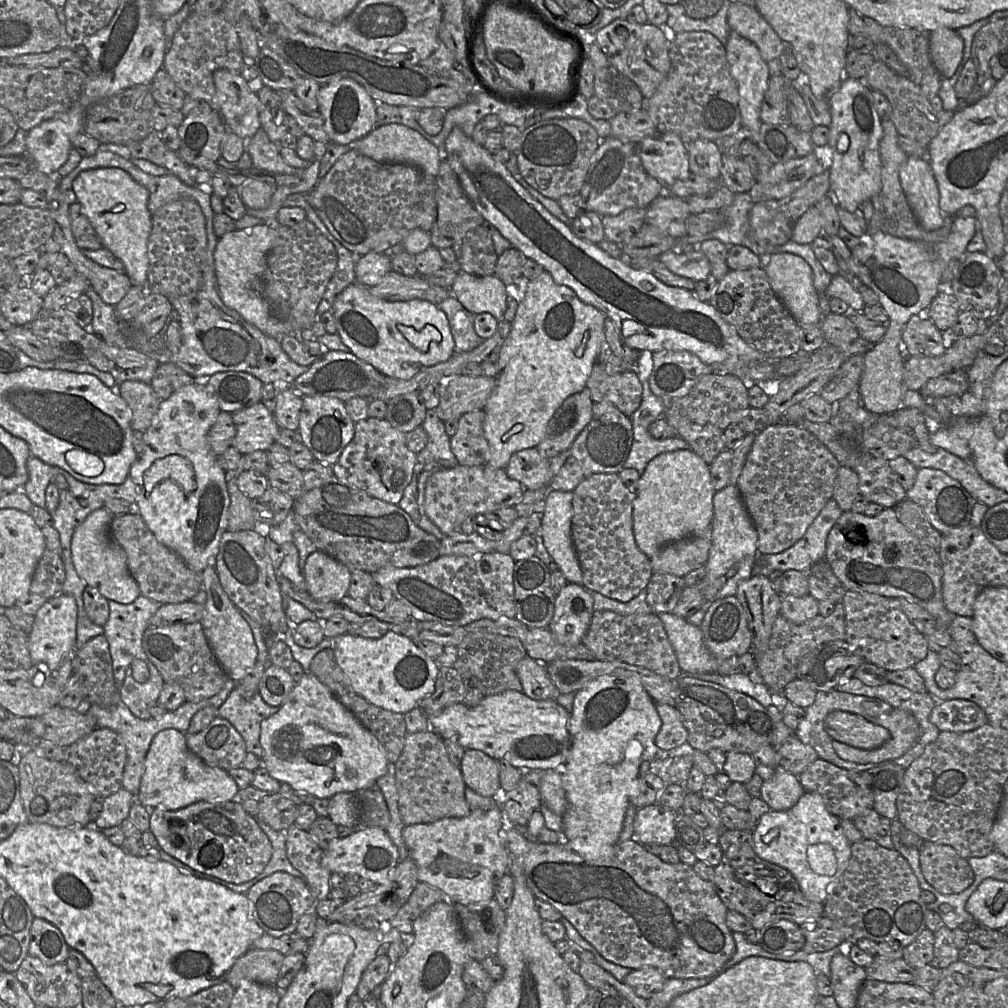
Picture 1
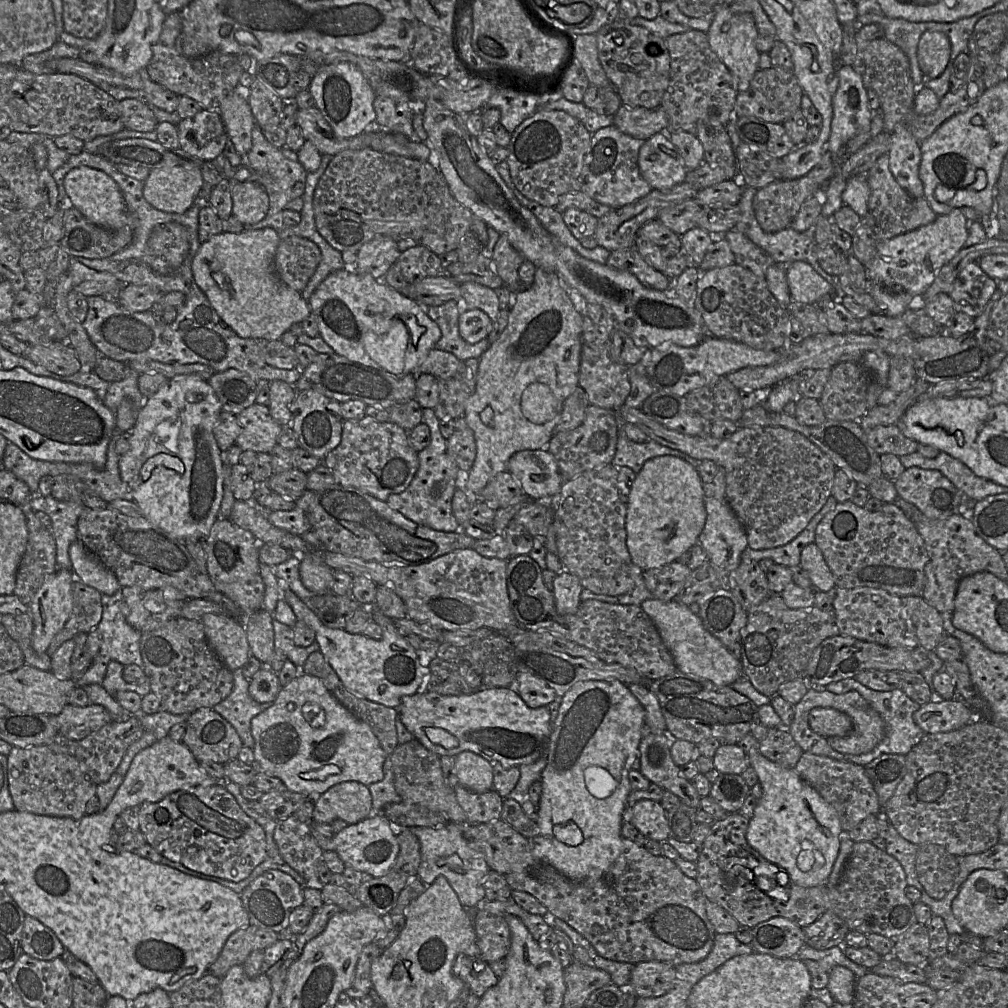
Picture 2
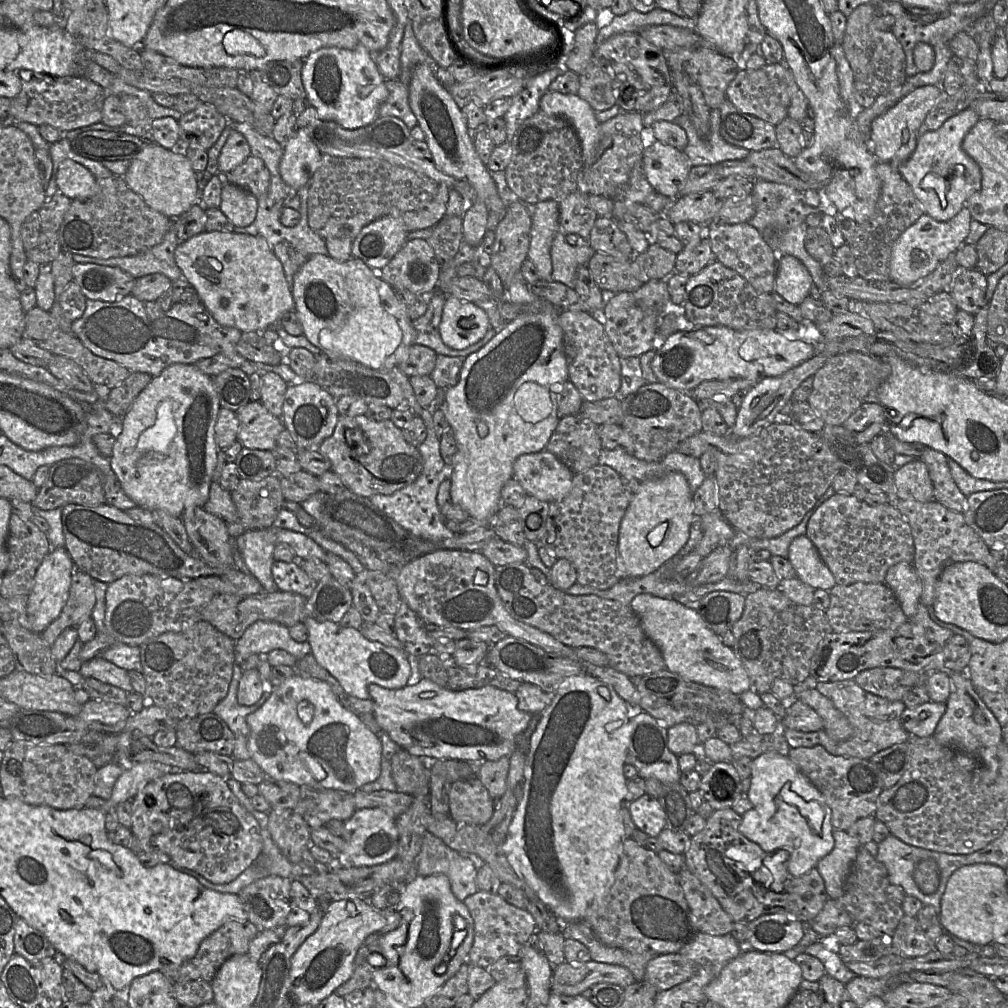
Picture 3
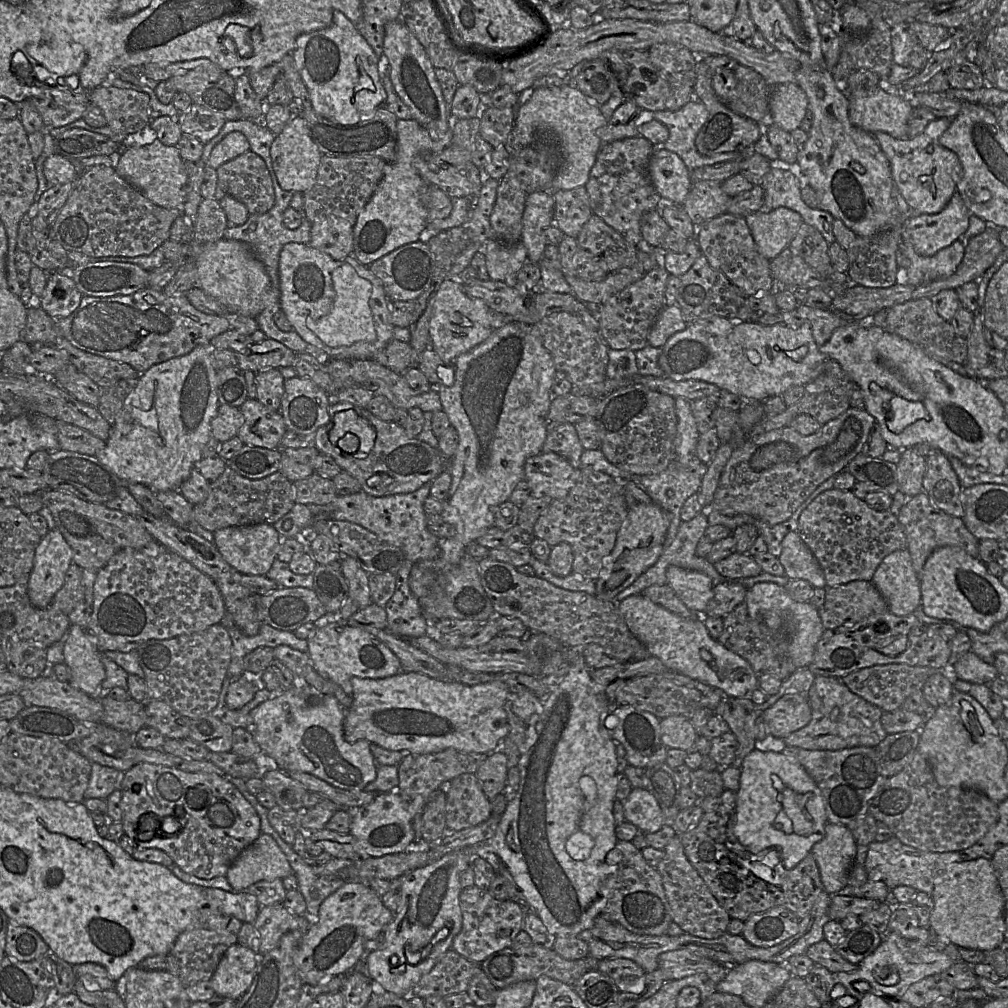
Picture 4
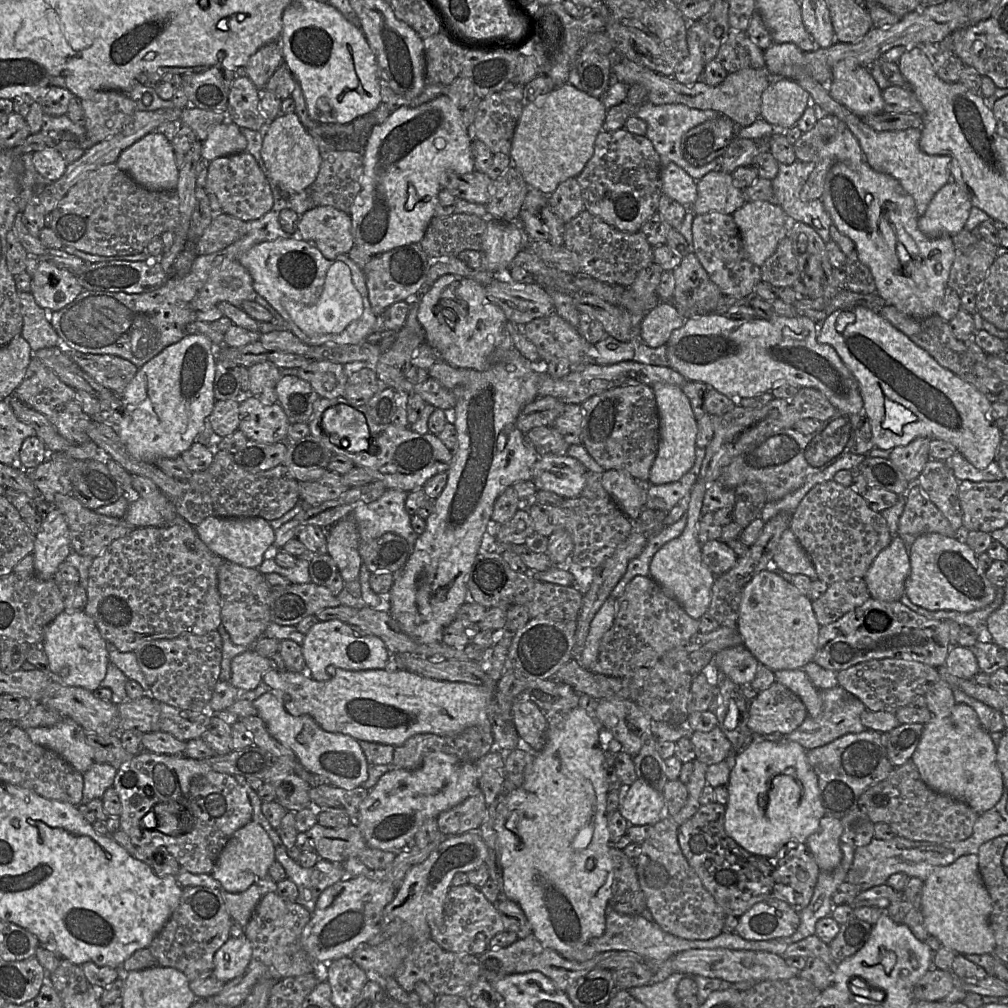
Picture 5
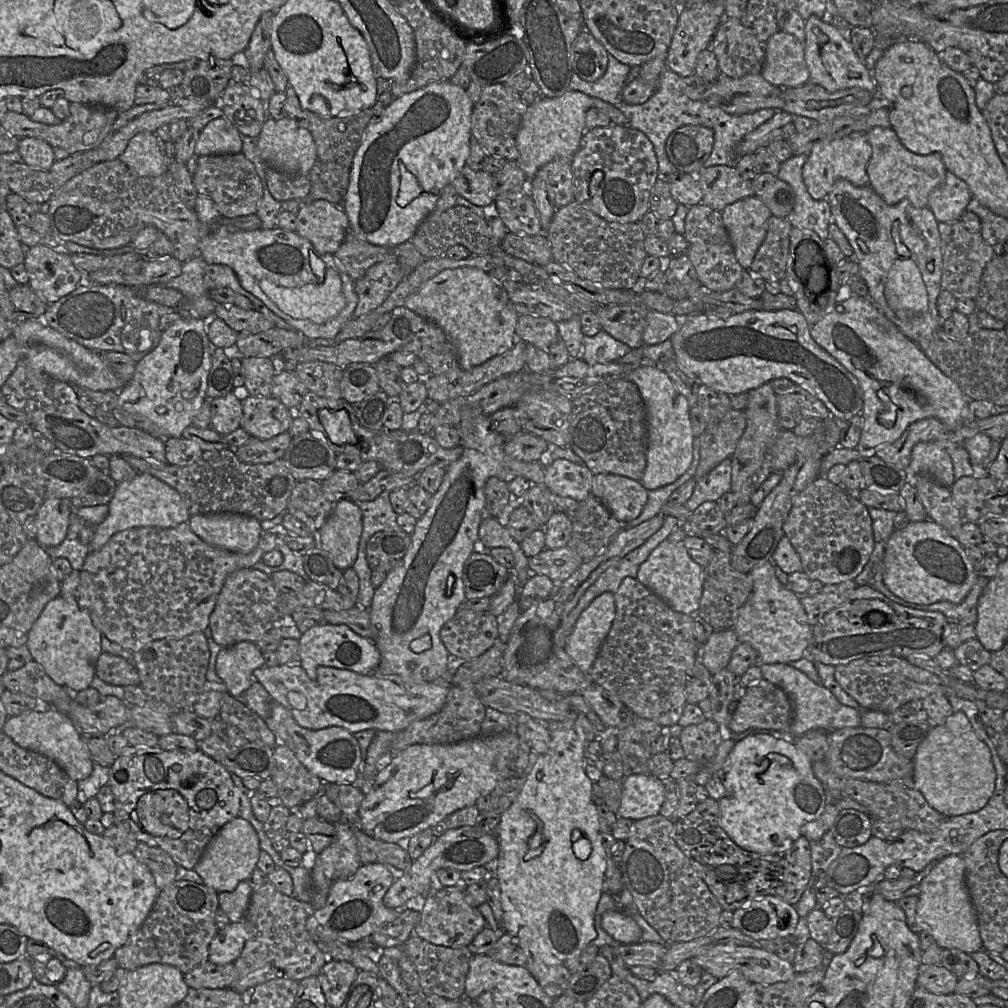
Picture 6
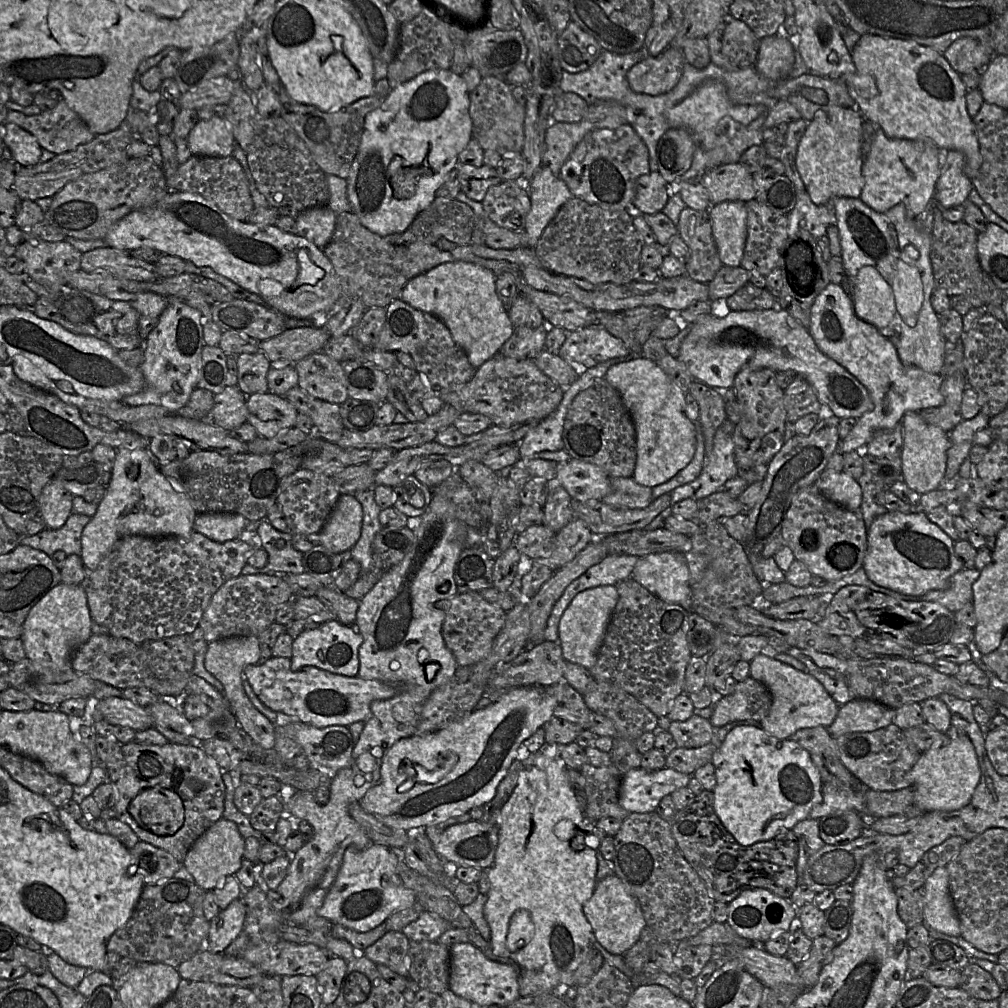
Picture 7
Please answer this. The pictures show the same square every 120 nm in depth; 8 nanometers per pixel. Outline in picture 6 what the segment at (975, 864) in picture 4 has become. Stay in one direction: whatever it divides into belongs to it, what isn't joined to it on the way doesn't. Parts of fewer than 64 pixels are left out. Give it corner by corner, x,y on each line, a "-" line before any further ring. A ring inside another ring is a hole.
962,854
949,855
936,863
924,878
917,905
917,922
944,948
956,948
967,954
983,949
977,914
965,884
965,861

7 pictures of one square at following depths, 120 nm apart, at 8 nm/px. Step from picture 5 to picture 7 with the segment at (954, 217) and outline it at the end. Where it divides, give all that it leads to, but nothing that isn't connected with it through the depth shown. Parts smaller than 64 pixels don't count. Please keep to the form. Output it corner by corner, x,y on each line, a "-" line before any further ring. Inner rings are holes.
946,150
942,153
933,202
945,208
952,208
964,204
974,187
964,173
964,154
958,150

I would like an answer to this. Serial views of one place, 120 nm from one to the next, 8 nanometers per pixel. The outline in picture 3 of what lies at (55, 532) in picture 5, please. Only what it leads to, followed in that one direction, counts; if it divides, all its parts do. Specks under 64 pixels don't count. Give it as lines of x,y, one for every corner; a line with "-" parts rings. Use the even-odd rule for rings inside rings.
65,547
51,549
43,559
37,569
27,604
27,614
34,633
42,633
60,615
69,596
75,569
75,564

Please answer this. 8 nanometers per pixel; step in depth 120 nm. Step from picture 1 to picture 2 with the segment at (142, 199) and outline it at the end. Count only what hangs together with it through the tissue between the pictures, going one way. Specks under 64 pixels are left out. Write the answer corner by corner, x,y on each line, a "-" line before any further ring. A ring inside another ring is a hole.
88,166
70,170
64,178
68,200
91,223
108,230
118,230
128,224
128,212
124,196
118,184
105,172

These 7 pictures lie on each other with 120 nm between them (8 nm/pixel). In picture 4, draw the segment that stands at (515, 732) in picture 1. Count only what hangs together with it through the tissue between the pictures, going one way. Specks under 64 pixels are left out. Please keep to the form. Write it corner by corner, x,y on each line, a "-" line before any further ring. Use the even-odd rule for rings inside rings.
400,671
379,679
352,677
351,685
352,705
343,724
344,738
350,743
367,740
387,750
414,754
447,748
494,753
509,731
505,703
512,695
500,681
465,685

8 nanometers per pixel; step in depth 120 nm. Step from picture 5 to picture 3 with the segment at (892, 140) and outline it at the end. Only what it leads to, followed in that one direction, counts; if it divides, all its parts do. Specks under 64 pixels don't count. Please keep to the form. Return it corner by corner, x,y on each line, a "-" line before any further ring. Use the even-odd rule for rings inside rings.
968,107
946,120
937,130
924,133
918,138
917,146
913,154
898,169
902,177
911,186
914,195
924,209
924,213
938,221
948,221
952,219
965,207
967,199
981,188
981,169
962,147
962,142
966,134
980,119
979,114

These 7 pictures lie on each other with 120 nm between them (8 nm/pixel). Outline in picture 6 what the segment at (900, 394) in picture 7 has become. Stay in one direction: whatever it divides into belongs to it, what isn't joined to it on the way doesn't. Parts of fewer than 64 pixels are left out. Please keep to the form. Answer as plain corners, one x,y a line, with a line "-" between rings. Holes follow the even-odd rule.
847,293
846,298
830,308
810,330
813,340
850,371
860,384
864,401
863,429
856,449
876,449
877,446
891,444
901,437
910,424
923,418
938,418
949,429
956,429
972,418
969,400
957,383
937,368
868,296

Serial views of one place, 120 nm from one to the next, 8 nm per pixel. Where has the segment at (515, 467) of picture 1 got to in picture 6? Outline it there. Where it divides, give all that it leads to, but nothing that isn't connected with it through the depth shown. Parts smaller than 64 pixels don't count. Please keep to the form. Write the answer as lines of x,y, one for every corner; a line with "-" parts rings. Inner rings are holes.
560,458
545,466
544,485
552,493
581,502
591,495
594,476
586,465

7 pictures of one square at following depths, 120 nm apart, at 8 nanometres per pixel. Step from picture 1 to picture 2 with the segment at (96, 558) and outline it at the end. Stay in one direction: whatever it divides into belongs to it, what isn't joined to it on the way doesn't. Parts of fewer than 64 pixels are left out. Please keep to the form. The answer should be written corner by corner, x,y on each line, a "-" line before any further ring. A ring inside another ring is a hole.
80,541
71,544
69,558
74,577
82,583
106,595
114,595
121,590
116,576
91,555

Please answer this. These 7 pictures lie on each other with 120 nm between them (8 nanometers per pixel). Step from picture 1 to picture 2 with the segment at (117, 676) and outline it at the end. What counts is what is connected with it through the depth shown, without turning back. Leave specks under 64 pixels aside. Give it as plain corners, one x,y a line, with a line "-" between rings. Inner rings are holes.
121,590
114,595
102,594
101,602
103,607
102,618
96,628
101,634
101,646
84,675
77,681
78,686
82,687
88,684
101,684
110,661
117,661
124,666
135,664
144,670
144,662
140,650
142,633
132,627
126,620
128,607

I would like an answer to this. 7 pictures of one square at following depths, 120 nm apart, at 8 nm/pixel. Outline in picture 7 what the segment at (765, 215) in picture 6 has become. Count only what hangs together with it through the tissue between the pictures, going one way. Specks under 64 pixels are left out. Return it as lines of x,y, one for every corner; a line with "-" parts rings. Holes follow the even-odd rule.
741,201
722,202
709,208
712,234
721,262
739,267
747,239
747,209

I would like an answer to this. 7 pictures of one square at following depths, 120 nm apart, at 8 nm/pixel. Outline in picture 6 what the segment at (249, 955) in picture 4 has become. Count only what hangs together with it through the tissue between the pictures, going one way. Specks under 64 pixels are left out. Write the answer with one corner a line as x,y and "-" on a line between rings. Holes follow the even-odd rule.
244,921
231,922
223,929
218,930
209,945
209,962
216,965
234,963
240,956
247,930

